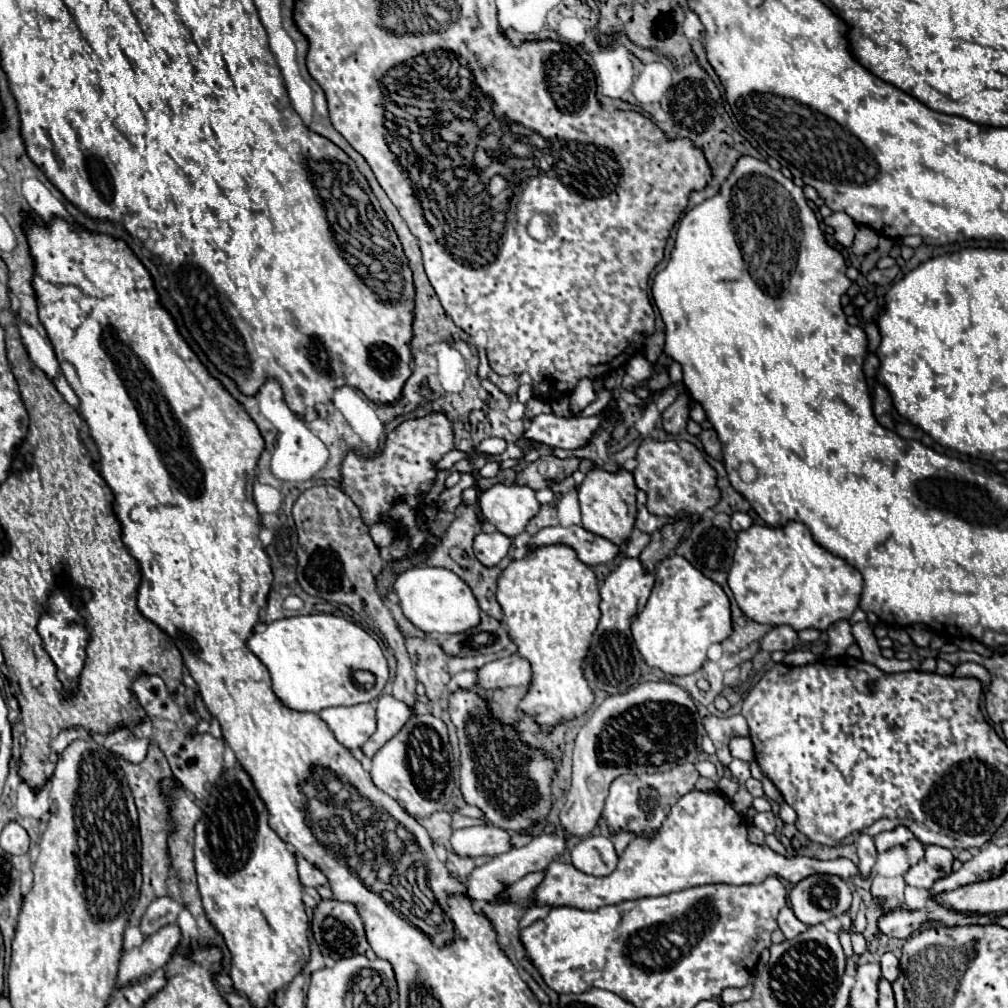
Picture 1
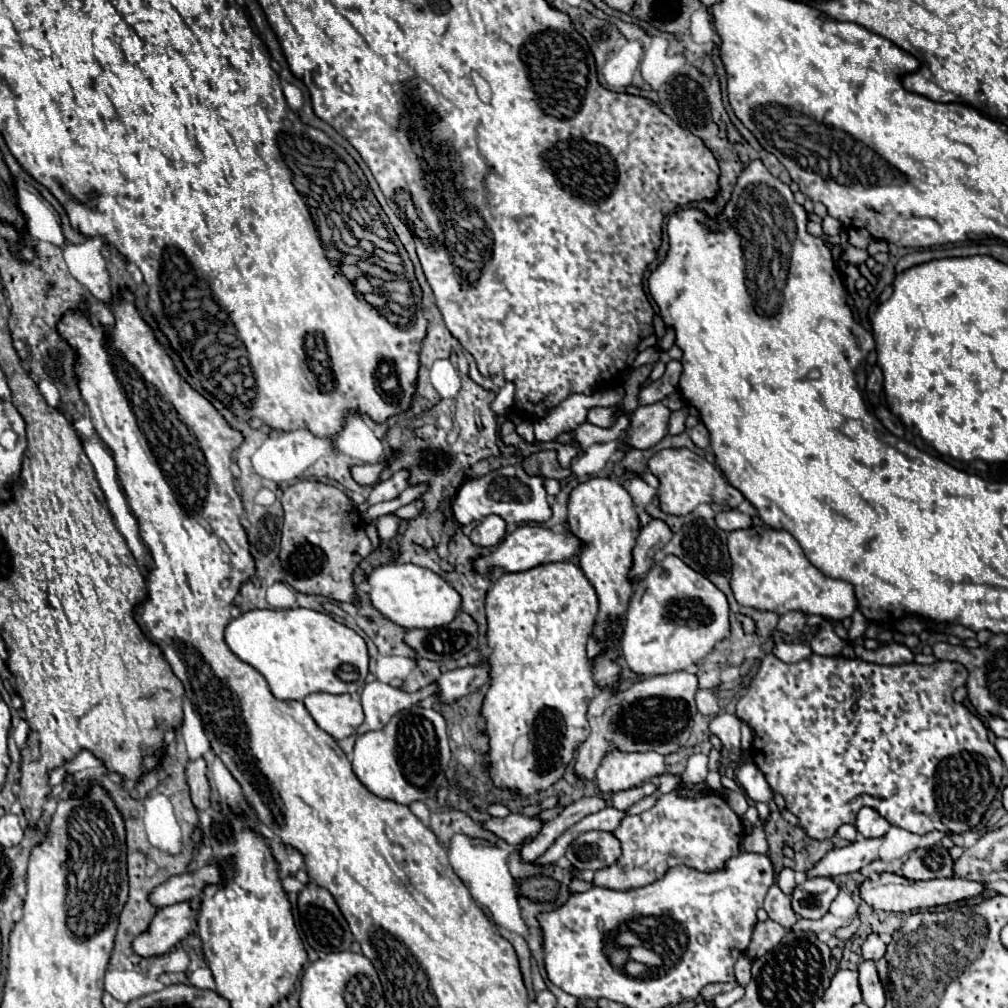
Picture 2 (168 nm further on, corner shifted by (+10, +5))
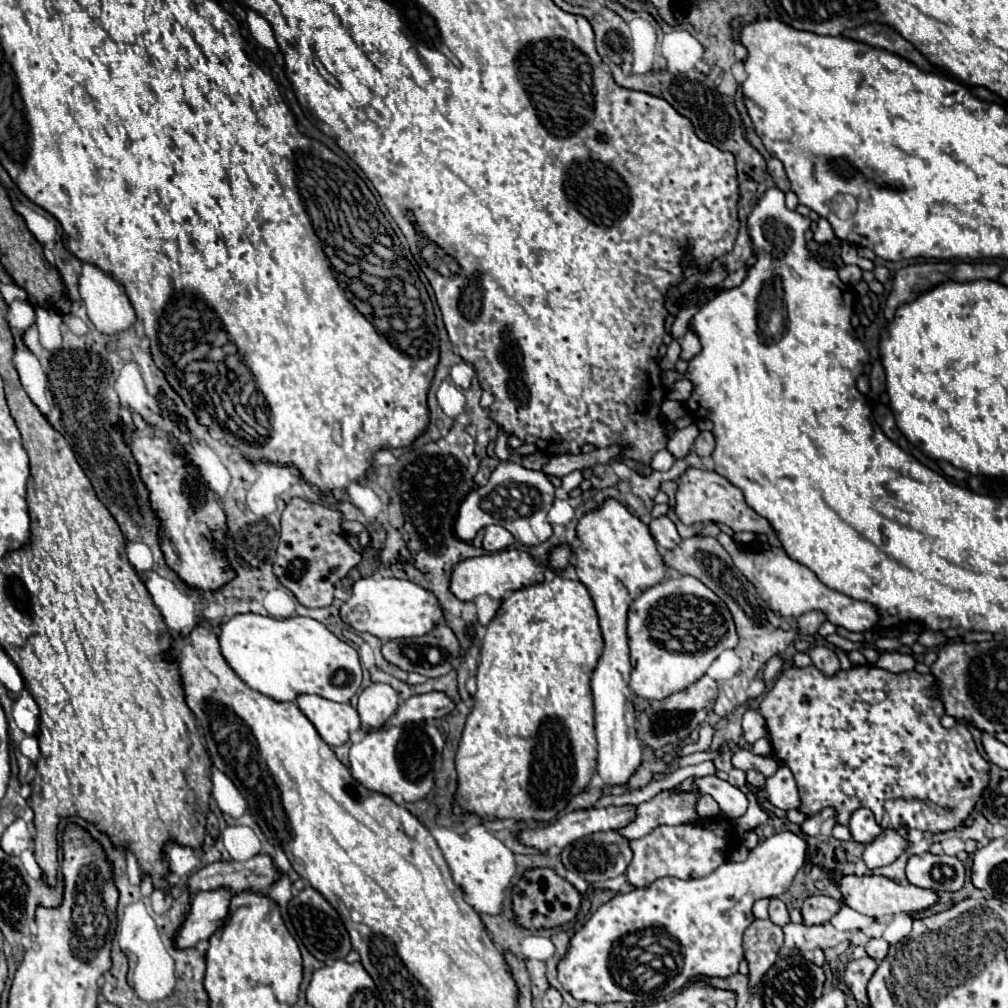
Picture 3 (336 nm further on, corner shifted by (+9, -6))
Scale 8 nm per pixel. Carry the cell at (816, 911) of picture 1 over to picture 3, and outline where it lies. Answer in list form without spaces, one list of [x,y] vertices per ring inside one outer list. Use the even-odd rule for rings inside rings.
[[[814,895],[808,897],[802,905],[802,917],[804,917],[804,925],[820,925],[832,919],[832,915],[836,915],[840,909],[838,901],[828,897],[828,895]]]

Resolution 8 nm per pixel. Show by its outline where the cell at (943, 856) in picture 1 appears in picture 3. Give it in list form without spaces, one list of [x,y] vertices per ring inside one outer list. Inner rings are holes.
[[[912,855],[906,867],[912,885],[932,891],[960,891],[964,885],[964,865],[950,855]]]

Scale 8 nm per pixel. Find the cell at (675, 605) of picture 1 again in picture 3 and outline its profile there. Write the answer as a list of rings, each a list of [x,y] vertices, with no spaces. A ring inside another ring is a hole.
[[[682,575],[678,579],[670,577],[652,585],[632,603],[632,609],[633,613],[628,613],[628,645],[632,663],[630,687],[634,689],[636,695],[650,701],[668,697],[678,689],[686,689],[706,673],[710,663],[722,651],[734,649],[738,643],[734,621],[726,603],[716,593],[712,593],[704,583],[690,575]]]

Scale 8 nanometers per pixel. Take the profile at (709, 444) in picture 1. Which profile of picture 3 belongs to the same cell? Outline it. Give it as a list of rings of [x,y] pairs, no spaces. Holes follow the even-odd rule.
[[[702,431],[702,433],[698,435],[698,439],[694,441],[694,451],[696,451],[700,457],[712,455],[712,451],[714,451],[714,437],[712,437],[710,431]]]

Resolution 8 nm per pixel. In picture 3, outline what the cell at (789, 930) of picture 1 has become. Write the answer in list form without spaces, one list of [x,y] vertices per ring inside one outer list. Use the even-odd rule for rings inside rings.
[[[770,899],[768,913],[770,913],[770,921],[772,921],[772,923],[776,923],[778,927],[784,927],[784,925],[788,925],[788,923],[790,923],[788,909],[786,909],[786,905],[784,905],[780,899]]]

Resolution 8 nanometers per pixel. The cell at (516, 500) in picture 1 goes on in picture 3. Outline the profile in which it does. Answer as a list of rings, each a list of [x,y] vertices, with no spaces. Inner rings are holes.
[[[504,461],[492,471],[484,487],[470,491],[462,501],[454,525],[456,537],[462,541],[472,541],[480,529],[488,525],[502,525],[516,537],[516,541],[524,543],[526,547],[540,545],[552,535],[552,527],[546,519],[552,501],[554,501],[554,485],[542,471],[532,471],[522,467],[520,463]]]

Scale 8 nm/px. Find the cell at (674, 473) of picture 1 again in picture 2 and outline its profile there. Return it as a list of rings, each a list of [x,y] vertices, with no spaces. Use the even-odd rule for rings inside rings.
[[[687,448],[657,452],[649,460],[649,472],[653,472],[661,482],[657,496],[661,502],[661,510],[667,514],[685,516],[685,514],[693,512],[699,504],[713,504],[713,502],[725,504],[729,508],[737,508],[745,500],[745,496],[729,484],[729,480],[717,466],[713,466],[711,462],[707,462],[705,458],[697,456],[695,452],[691,452]]]

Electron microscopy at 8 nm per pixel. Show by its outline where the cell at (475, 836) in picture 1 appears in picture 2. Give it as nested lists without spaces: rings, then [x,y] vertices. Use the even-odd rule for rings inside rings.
[[[509,814],[507,818],[489,818],[487,822],[483,822],[483,826],[509,844],[521,844],[541,832],[543,820],[539,820],[537,816],[527,818],[523,814]]]

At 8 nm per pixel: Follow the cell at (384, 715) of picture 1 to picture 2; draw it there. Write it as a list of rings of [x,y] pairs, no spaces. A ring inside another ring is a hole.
[[[379,680],[367,682],[363,692],[361,692],[361,704],[363,704],[365,720],[357,728],[357,734],[381,730],[393,714],[397,714],[399,710],[411,708],[415,702],[419,702],[423,698],[427,698],[427,696],[423,696],[421,692],[407,694],[407,692],[393,688],[385,682],[379,682]]]

